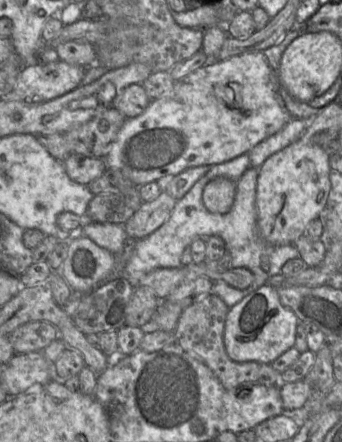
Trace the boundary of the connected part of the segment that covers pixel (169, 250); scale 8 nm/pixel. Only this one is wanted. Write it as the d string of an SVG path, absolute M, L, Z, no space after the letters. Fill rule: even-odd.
M249 167L236 183L236 194L231 210L226 214L214 214L207 210L202 195L210 170L200 178L186 195L177 201L170 218L149 236L135 241L129 259L123 265L123 275L128 280L138 280L159 268L177 268L182 266L181 258L187 247L196 238L207 239L210 236L221 237L226 250L231 255L232 268L247 268L254 275L254 281L245 289L236 289L224 280L214 282L212 292L219 296L231 308L245 296L268 283L269 278L281 273L282 266L290 259L299 257L293 244L273 245L263 240L257 228L256 187L258 168Z

